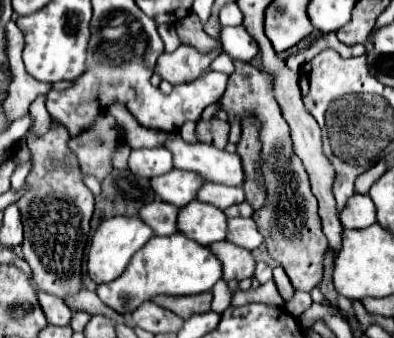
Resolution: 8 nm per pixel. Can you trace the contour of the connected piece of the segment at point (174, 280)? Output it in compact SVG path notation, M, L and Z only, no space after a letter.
M177 232L173 236L153 236L149 246L143 246L137 254L133 254L133 262L129 262L129 270L125 270L121 278L109 284L99 284L95 292L105 306L119 314L131 314L139 304L153 296L201 294L211 290L217 280L221 280L221 262L207 246L201 246Z

